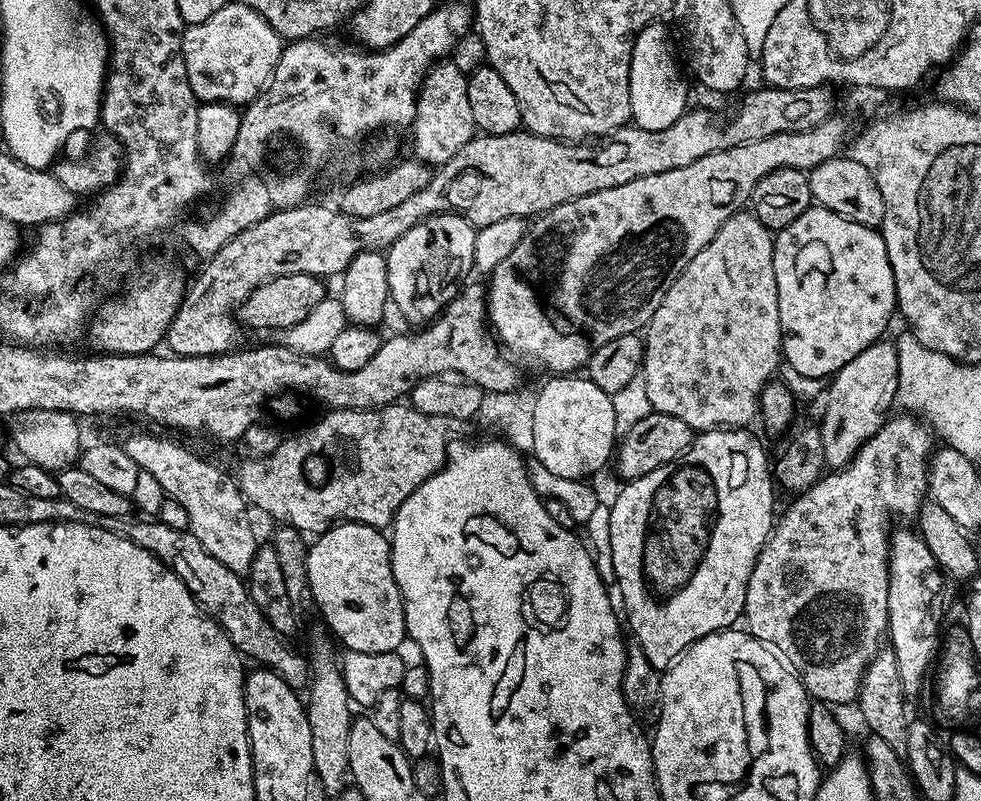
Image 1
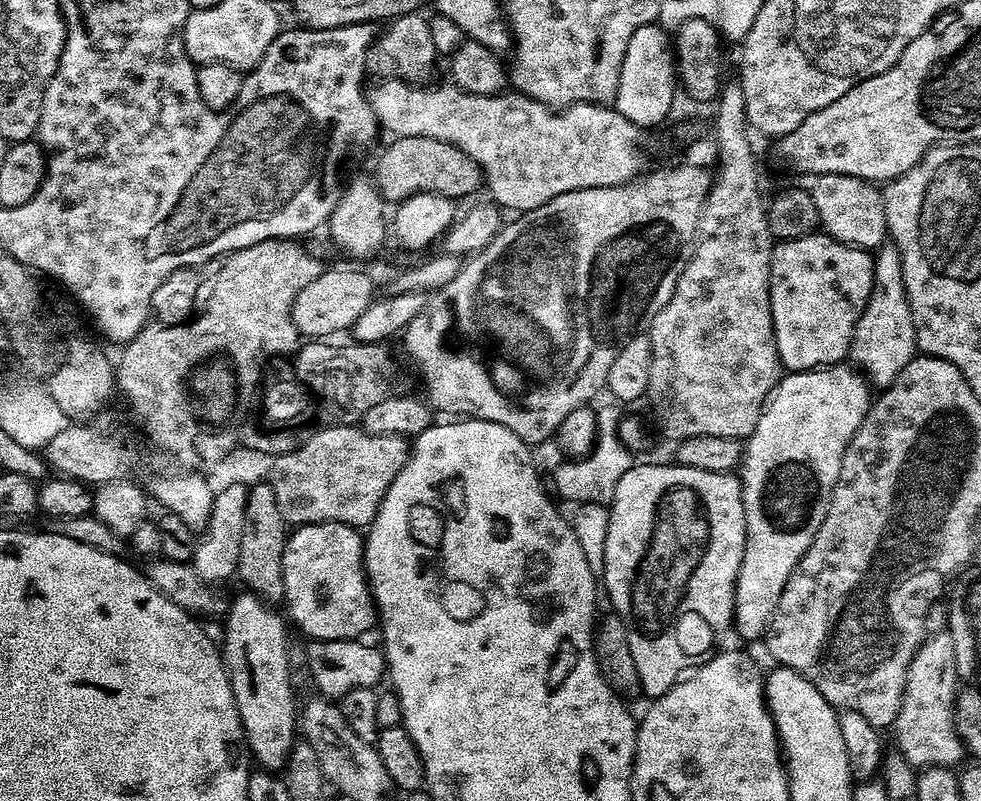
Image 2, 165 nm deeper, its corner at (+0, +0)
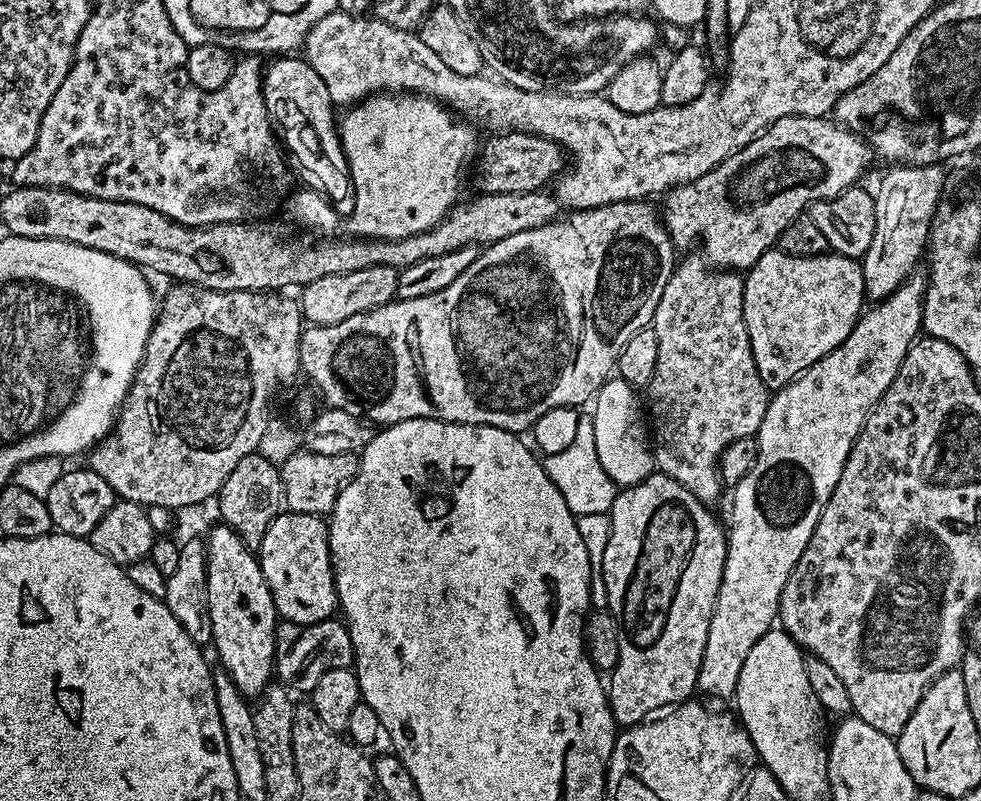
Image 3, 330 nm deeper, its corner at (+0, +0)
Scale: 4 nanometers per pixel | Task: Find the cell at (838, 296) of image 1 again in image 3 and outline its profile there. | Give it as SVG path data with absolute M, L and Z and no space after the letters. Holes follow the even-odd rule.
M779 250L764 252L758 262L754 262L747 269L744 276L744 317L746 318L746 334L750 334L750 350L754 350L754 362L758 366L758 374L762 382L769 390L785 388L788 383L797 376L802 375L814 362L818 362L826 354L830 354L836 348L846 342L846 338L854 330L857 320L860 319L866 308L866 297L864 294L864 265L855 256L842 256L838 252L827 251L822 256L791 256Z

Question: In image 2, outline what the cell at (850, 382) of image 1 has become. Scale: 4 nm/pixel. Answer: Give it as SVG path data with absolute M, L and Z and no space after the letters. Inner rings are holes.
M885 242L875 249L872 265L874 278L870 298L854 326L848 356L873 389L883 390L896 381L898 374L902 374L904 367L918 355L918 349L914 318L906 298L906 282L902 278L902 258L895 244Z

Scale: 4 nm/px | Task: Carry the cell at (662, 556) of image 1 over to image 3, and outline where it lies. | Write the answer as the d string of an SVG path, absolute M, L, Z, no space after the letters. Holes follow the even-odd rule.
M659 470L654 471L652 475L632 487L621 487L614 498L614 506L610 513L612 529L606 545L606 552L602 555L600 572L604 578L606 594L608 595L607 611L612 613L618 626L618 654L620 657L616 663L616 669L610 673L610 679L606 684L608 705L612 708L617 725L631 726L639 724L645 718L689 699L697 691L696 679L700 673L702 658L706 650L706 640L710 634L710 618L718 598L718 590L724 573L724 563L728 557L728 537L725 525L723 528L716 521L715 514L708 508L711 507L705 501L699 500L693 492L686 490L684 484L680 484L674 478L665 476Z

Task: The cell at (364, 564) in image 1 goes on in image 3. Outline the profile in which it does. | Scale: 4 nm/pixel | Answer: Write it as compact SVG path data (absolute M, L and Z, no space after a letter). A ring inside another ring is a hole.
M281 511L272 519L258 549L260 569L272 595L277 613L290 624L318 624L337 615L336 578L332 566L332 551L328 545L328 525L321 517Z

